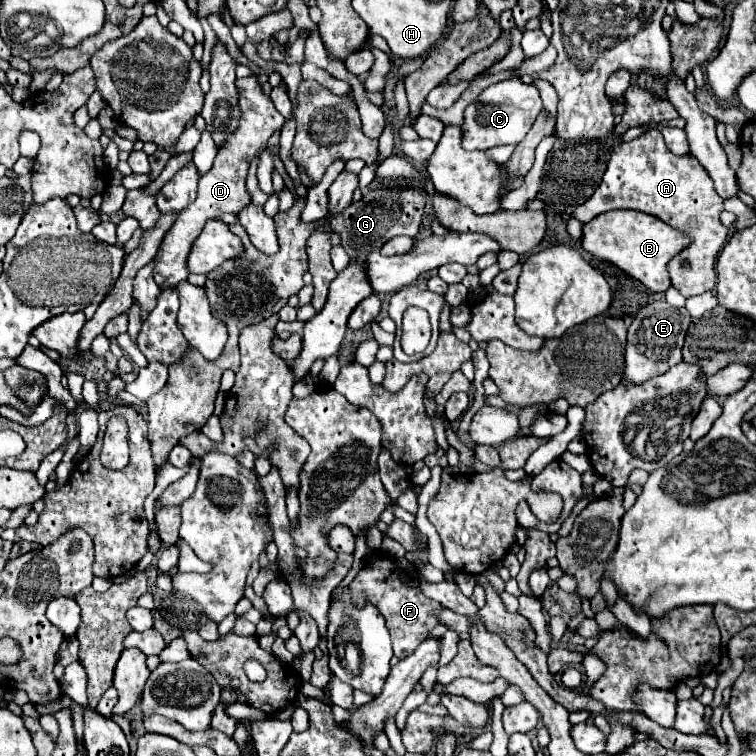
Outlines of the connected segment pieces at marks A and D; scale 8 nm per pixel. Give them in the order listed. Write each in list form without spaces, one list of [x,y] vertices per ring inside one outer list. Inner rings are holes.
[[[651,129],[629,143],[621,143],[611,151],[611,159],[607,161],[607,169],[599,179],[599,187],[587,201],[573,209],[571,217],[587,223],[589,219],[613,209],[645,211],[691,239],[691,243],[667,265],[671,283],[683,297],[701,295],[715,287],[715,261],[725,247],[729,233],[729,229],[719,221],[723,199],[717,195],[713,179],[709,173],[705,173],[705,169],[701,169],[699,161],[691,155],[677,157],[669,153],[665,139],[657,129]],[[683,259],[691,261],[689,267],[681,265]]]
[[[257,73],[243,79],[235,79],[235,85],[239,91],[239,109],[241,109],[239,127],[233,133],[229,133],[229,137],[219,145],[213,167],[207,173],[199,175],[197,199],[179,213],[177,221],[173,223],[173,227],[169,229],[169,233],[161,243],[161,251],[157,255],[157,265],[155,265],[155,281],[159,283],[161,289],[173,287],[179,281],[187,279],[189,269],[185,269],[185,257],[189,257],[193,239],[197,237],[197,233],[201,233],[205,221],[219,219],[223,213],[239,213],[245,205],[251,203],[251,195],[245,185],[249,165],[253,157],[259,153],[259,149],[267,145],[271,135],[279,131],[285,123],[285,117],[275,109],[273,99],[263,93],[263,87],[257,81]]]

